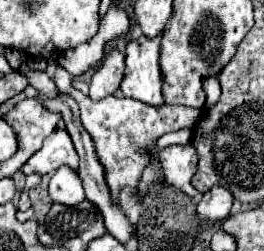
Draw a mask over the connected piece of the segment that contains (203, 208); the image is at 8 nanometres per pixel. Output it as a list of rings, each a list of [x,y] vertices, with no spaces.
[[[215,187],[215,191],[207,191],[197,205],[197,217],[207,223],[221,223],[231,209],[231,195],[223,191],[223,187]]]

